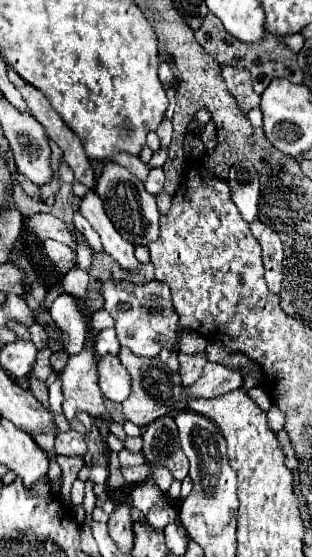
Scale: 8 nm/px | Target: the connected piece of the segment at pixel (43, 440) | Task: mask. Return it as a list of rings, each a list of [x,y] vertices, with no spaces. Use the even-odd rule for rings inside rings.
[[[49,429],[47,432],[38,433],[34,440],[44,451],[53,451],[55,438],[52,429]]]

